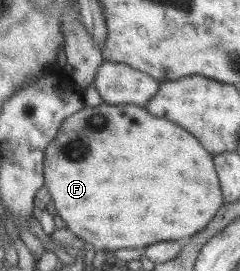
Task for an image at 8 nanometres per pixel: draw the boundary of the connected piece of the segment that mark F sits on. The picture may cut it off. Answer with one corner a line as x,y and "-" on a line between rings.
98,103
94,107
84,105
80,111
62,120
59,131
54,139
44,148
44,165
42,166
43,185
53,202
58,218
66,224
65,228
76,238
88,244
95,252
101,250
114,251
118,249
138,249
164,240
177,241
183,237
194,236
202,231
208,221
223,205
223,197
219,188
216,170
213,166
212,155
208,153
200,142
190,135
185,129
168,121
167,119
150,115
142,106
121,103
110,105
109,103

